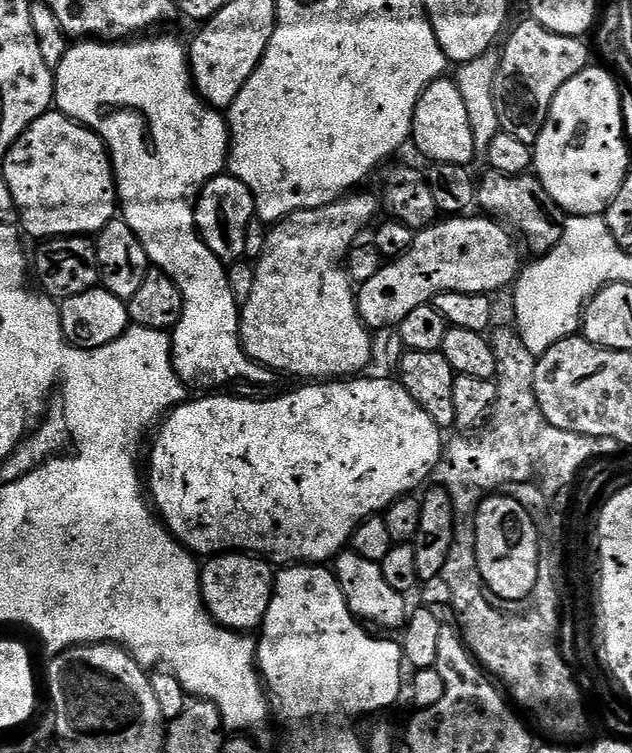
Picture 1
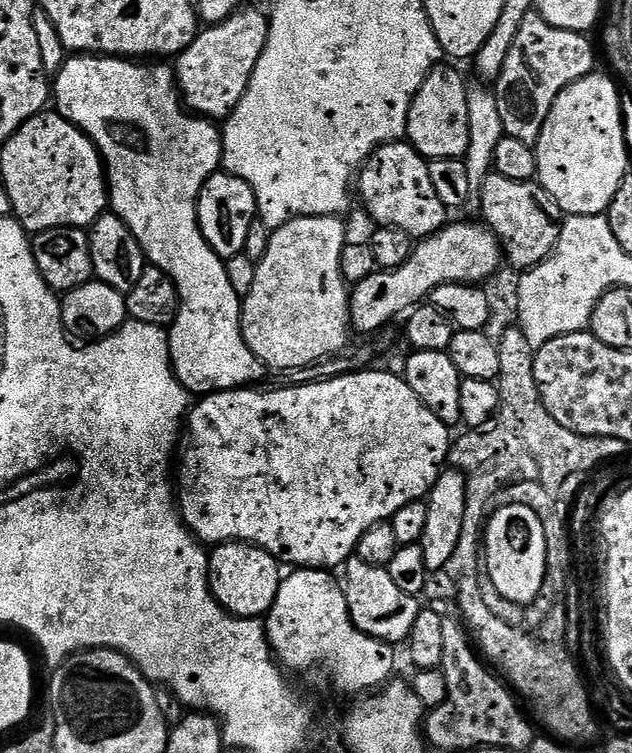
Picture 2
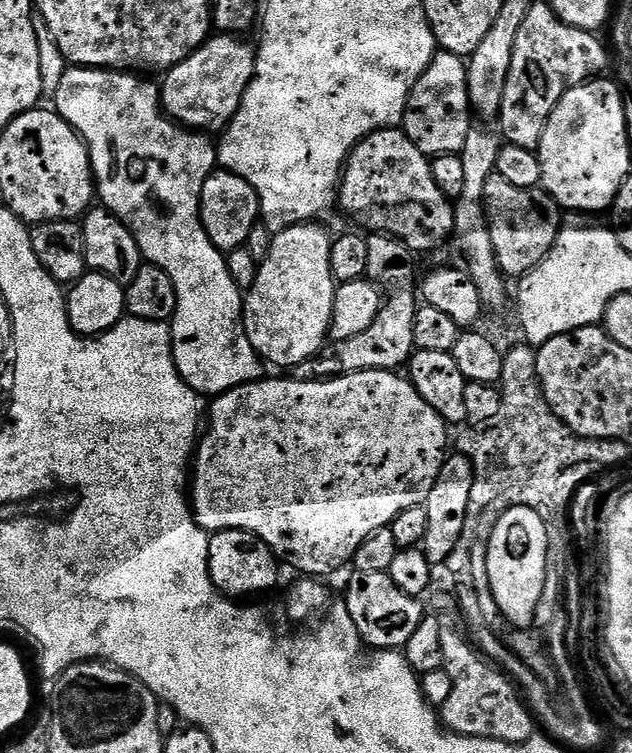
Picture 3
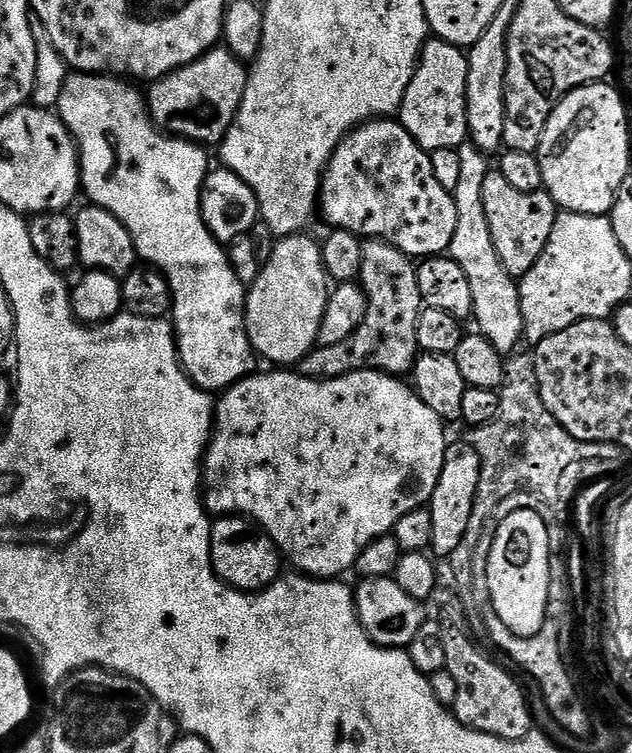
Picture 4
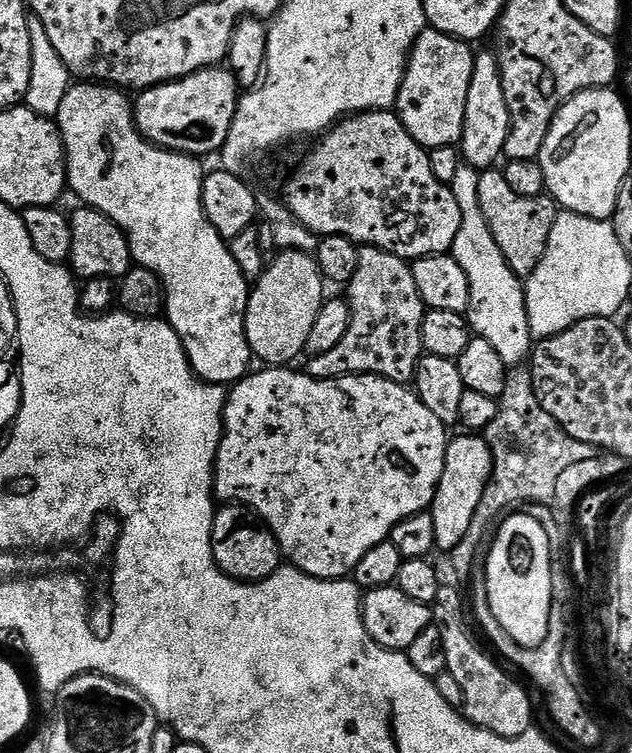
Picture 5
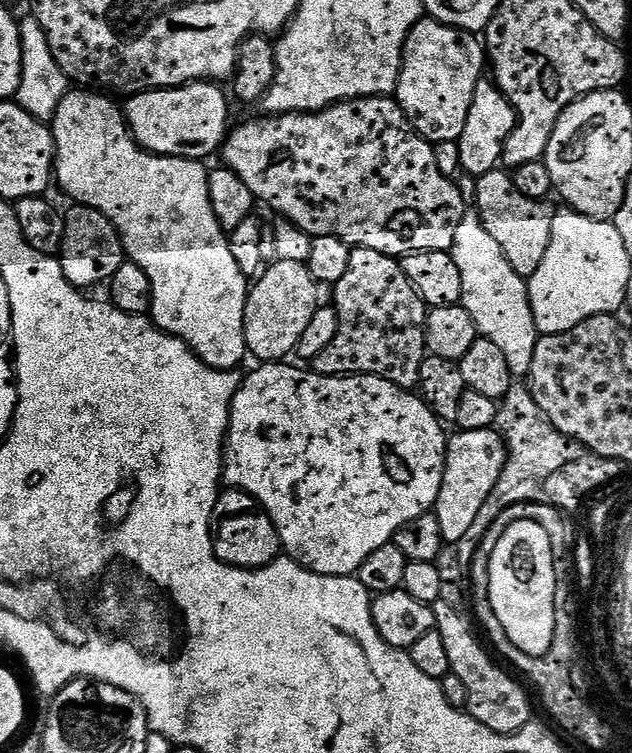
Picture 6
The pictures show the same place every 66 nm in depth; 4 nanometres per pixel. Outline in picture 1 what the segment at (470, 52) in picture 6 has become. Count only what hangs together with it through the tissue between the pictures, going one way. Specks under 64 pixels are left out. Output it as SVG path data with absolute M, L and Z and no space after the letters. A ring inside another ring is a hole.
M441 78L426 88L422 98L418 100L418 106L414 110L414 122L412 123L411 143L425 156L437 164L463 164L471 165L472 159L478 156L474 130L470 130L470 114L466 114L466 101L462 99L462 90L458 90L455 79Z

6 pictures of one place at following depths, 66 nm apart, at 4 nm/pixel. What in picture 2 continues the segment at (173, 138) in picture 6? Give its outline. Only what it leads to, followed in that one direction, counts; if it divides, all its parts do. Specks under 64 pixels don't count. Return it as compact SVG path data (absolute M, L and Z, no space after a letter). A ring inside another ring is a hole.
M245 6L235 12L226 22L205 27L196 33L194 42L174 60L176 83L181 97L195 115L205 117L213 122L223 122L242 102L254 66L262 58L266 46L270 20L256 8Z

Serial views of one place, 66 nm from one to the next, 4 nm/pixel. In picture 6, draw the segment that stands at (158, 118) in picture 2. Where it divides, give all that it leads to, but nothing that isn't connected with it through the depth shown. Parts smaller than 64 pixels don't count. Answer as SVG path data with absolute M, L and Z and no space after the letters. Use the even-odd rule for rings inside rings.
M69 90L66 98L62 98L62 106L58 106L56 116L50 122L52 137L56 143L56 167L54 169L54 180L66 195L76 204L85 204L87 208L93 208L101 212L118 230L120 241L124 244L124 251L127 259L133 264L142 266L152 283L152 310L150 319L156 327L168 332L172 336L177 336L184 341L196 357L206 366L216 368L220 372L230 372L239 369L244 356L249 355L248 343L246 342L246 330L244 329L244 319L246 318L246 302L250 291L250 282L238 270L238 262L234 262L234 254L230 254L228 236L224 227L218 222L214 210L210 206L210 190L208 189L209 169L199 160L183 160L173 156L155 156L152 152L147 152L136 143L132 136L132 131L128 128L128 123L124 120L124 110L119 103L115 104L111 95L99 90Z

